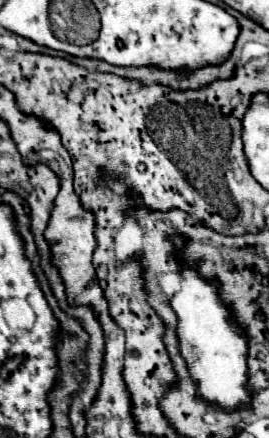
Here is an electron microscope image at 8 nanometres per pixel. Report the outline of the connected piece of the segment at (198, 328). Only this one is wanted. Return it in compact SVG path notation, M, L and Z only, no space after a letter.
M183 264L181 272L181 290L173 296L171 306L179 322L179 340L181 354L189 364L191 376L197 380L197 394L209 402L215 402L221 408L233 410L243 402L249 402L247 390L247 338L241 330L231 324L229 310L219 300L217 282L205 282Z

